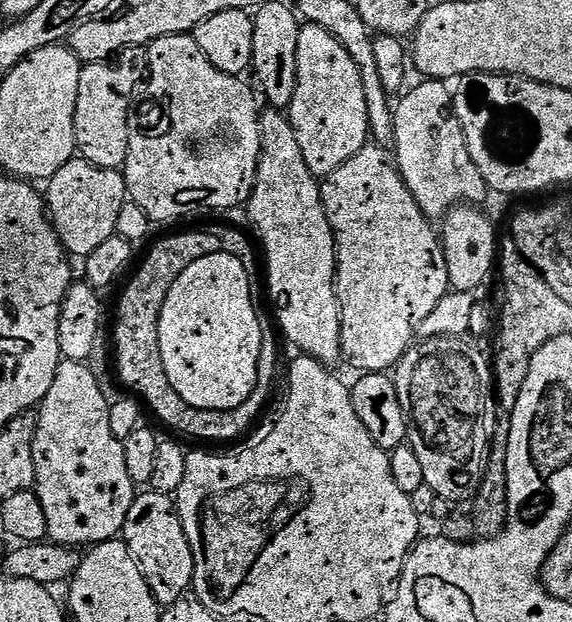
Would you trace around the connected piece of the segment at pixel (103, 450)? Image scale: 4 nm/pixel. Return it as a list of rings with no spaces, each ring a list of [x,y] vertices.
[[[63,360],[57,366],[53,386],[38,405],[39,421],[33,442],[35,483],[33,491],[44,508],[47,536],[56,544],[94,546],[104,540],[114,540],[123,531],[123,523],[129,514],[129,506],[137,495],[137,485],[129,478],[125,466],[123,441],[113,434],[109,414],[111,404],[99,385],[99,380],[87,369],[86,363],[77,360]]]

